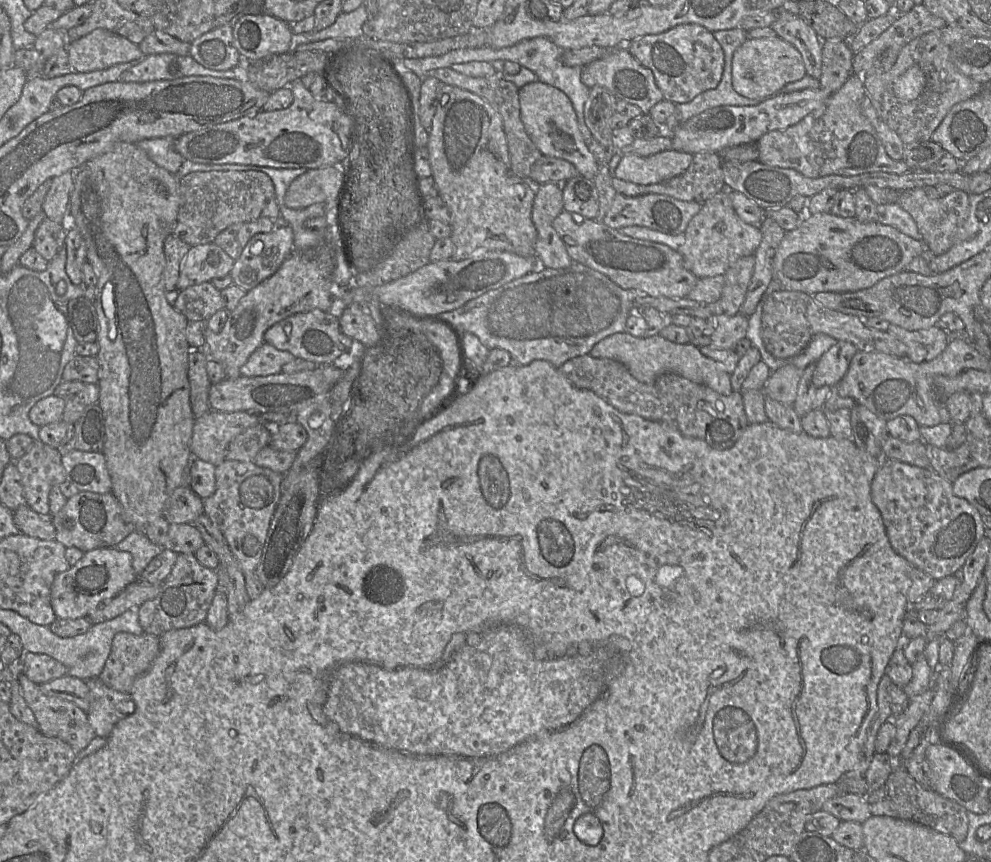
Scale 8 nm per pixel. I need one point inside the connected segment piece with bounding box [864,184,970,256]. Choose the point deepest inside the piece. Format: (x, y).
(938, 220)

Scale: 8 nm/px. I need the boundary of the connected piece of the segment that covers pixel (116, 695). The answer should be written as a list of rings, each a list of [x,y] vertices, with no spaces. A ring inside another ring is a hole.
[[[100,678],[86,680],[90,692],[88,720],[99,737],[107,737],[114,726],[135,711],[135,703],[129,694],[106,686]]]

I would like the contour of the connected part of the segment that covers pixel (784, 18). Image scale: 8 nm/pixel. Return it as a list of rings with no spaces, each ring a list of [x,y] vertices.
[[[782,9],[780,17],[771,25],[777,36],[792,44],[801,54],[806,74],[819,80],[822,74],[822,41],[803,18]]]

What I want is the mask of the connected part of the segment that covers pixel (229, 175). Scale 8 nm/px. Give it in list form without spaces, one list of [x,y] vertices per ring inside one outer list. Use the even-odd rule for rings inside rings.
[[[257,171],[192,172],[178,179],[179,209],[172,235],[190,246],[212,243],[229,226],[259,219],[268,201],[275,199],[272,180]]]

